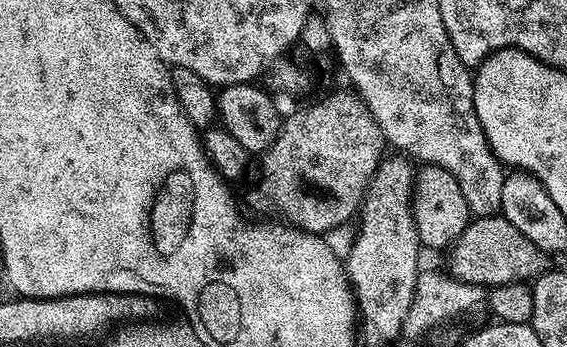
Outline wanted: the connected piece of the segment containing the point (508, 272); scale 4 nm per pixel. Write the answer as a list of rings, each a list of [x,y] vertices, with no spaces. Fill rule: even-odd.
[[[502,216],[476,217],[468,222],[459,239],[450,247],[449,253],[450,277],[471,288],[490,288],[514,282],[530,283],[539,275],[546,274],[549,269],[547,251],[537,248],[533,240],[521,236],[521,232],[517,232],[517,228],[513,228],[513,224],[509,224],[509,220]]]

